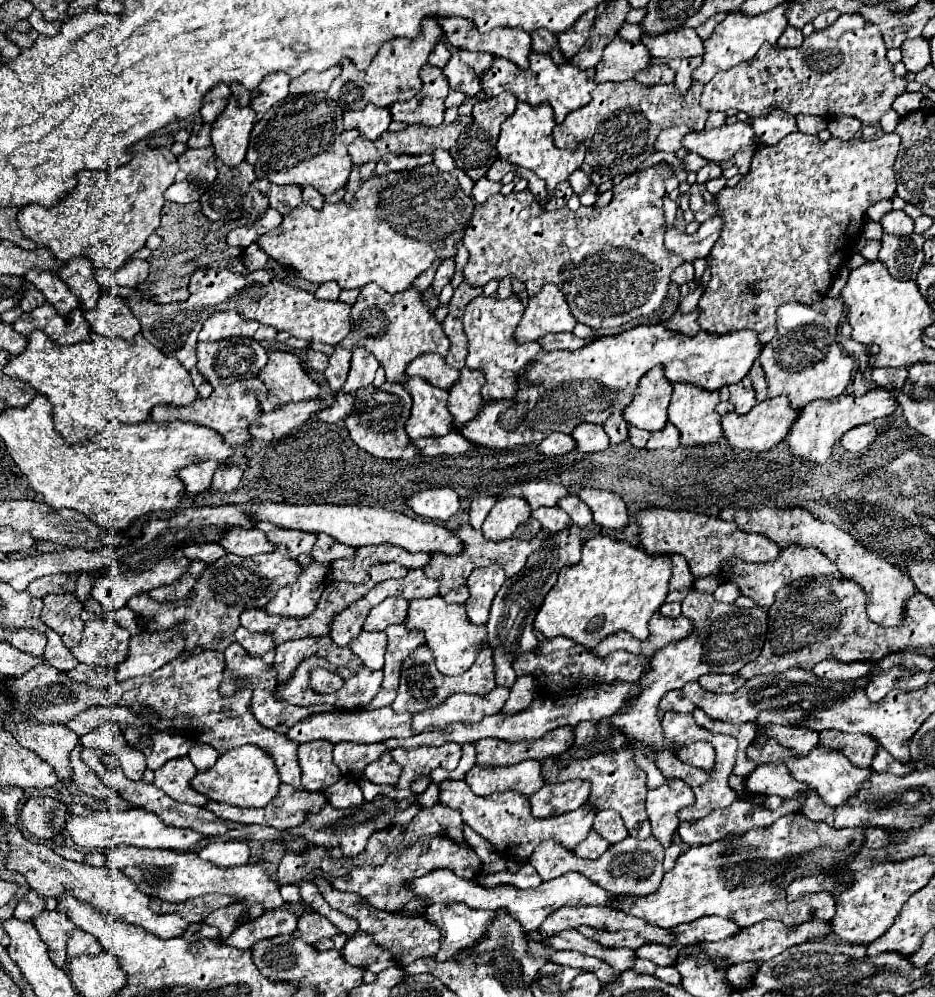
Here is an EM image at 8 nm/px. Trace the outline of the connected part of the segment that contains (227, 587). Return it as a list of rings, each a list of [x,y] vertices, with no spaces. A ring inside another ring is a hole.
[[[277,546],[271,554],[257,554],[249,558],[227,554],[221,556],[221,560],[205,566],[201,580],[197,580],[193,594],[189,594],[189,600],[185,600],[185,604],[157,602],[145,592],[141,596],[133,596],[127,606],[145,620],[149,630],[169,630],[173,626],[181,626],[185,632],[185,652],[191,652],[197,646],[223,652],[235,642],[233,634],[239,626],[239,614],[249,608],[263,608],[279,588],[291,584],[299,574],[301,566],[297,560],[291,560],[287,556],[287,550],[283,546]]]

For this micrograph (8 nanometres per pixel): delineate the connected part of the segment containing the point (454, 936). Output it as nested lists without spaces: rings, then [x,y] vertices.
[[[433,904],[425,910],[425,918],[437,924],[441,932],[441,948],[433,958],[447,962],[457,950],[471,948],[485,936],[491,912],[475,910],[467,904]]]

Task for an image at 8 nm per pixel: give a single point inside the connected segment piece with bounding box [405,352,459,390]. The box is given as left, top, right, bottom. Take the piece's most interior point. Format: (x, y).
(433, 368)

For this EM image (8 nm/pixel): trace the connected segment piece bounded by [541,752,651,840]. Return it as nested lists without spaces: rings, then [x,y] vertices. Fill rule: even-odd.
[[[609,752],[609,756],[595,754],[587,760],[573,760],[567,768],[557,768],[557,760],[555,758],[547,758],[543,760],[545,766],[545,782],[563,782],[563,780],[589,780],[591,782],[591,802],[599,808],[599,810],[607,810],[613,808],[621,814],[629,836],[633,838],[647,838],[651,836],[651,824],[647,820],[645,814],[645,796],[647,796],[647,776],[641,768],[637,768],[637,764],[633,764],[633,752]]]

